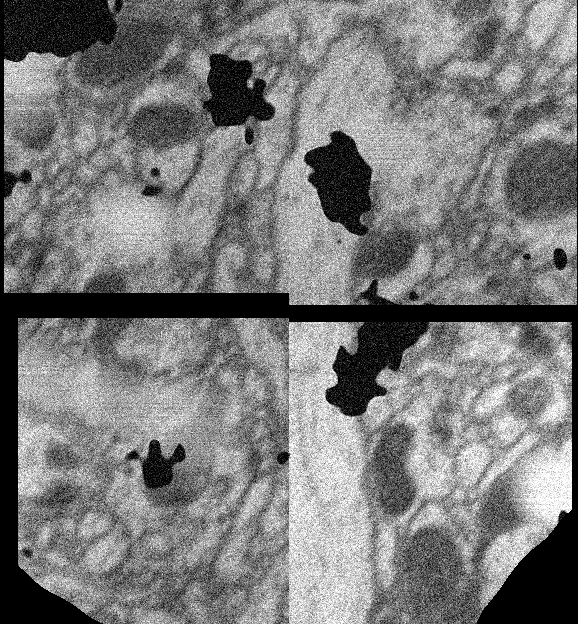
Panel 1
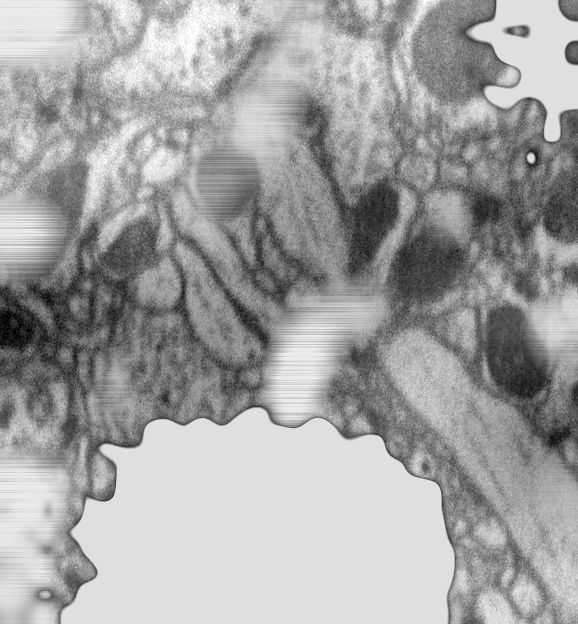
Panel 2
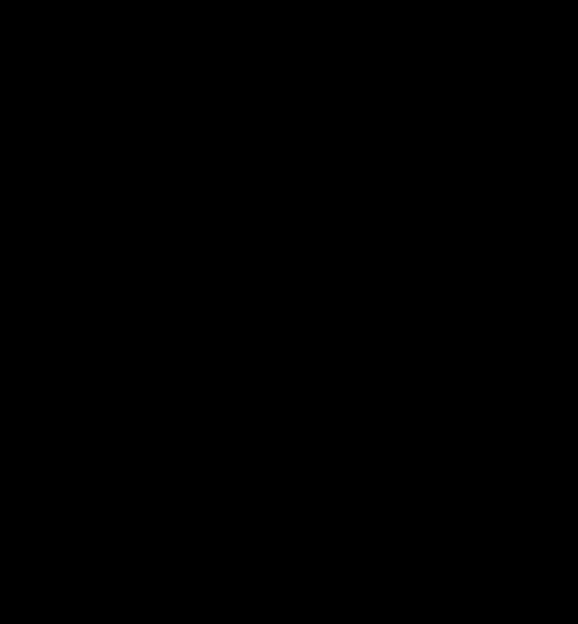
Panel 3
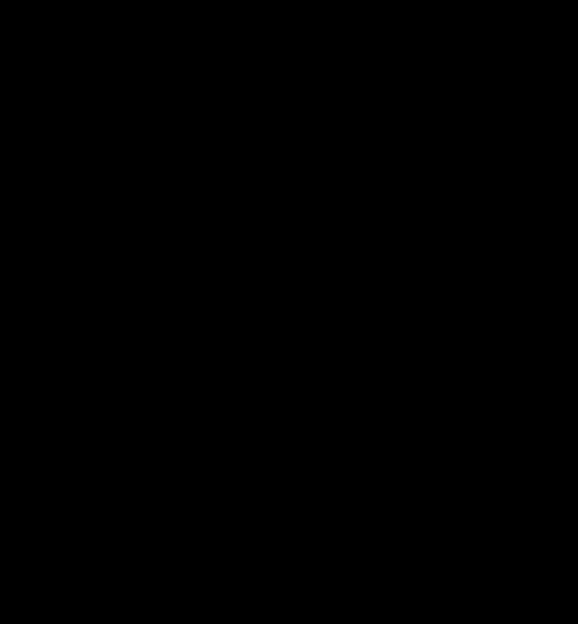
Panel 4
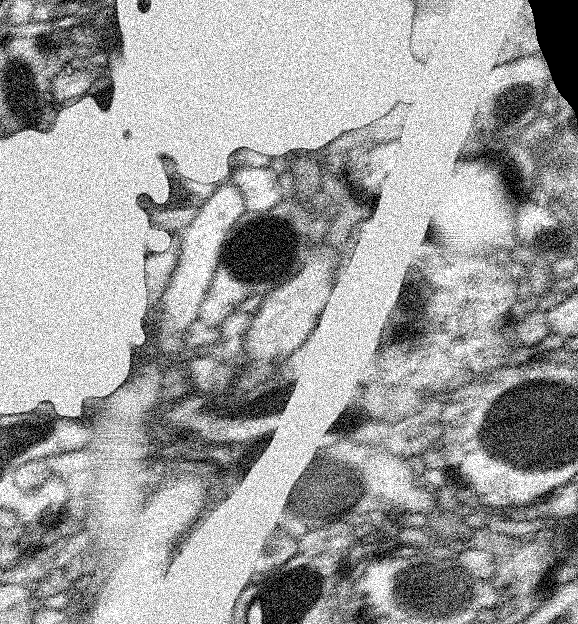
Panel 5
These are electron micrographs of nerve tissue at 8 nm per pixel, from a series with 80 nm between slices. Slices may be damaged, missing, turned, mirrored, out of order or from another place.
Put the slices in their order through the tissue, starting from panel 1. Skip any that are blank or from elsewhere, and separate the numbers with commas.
1, 2, 5

